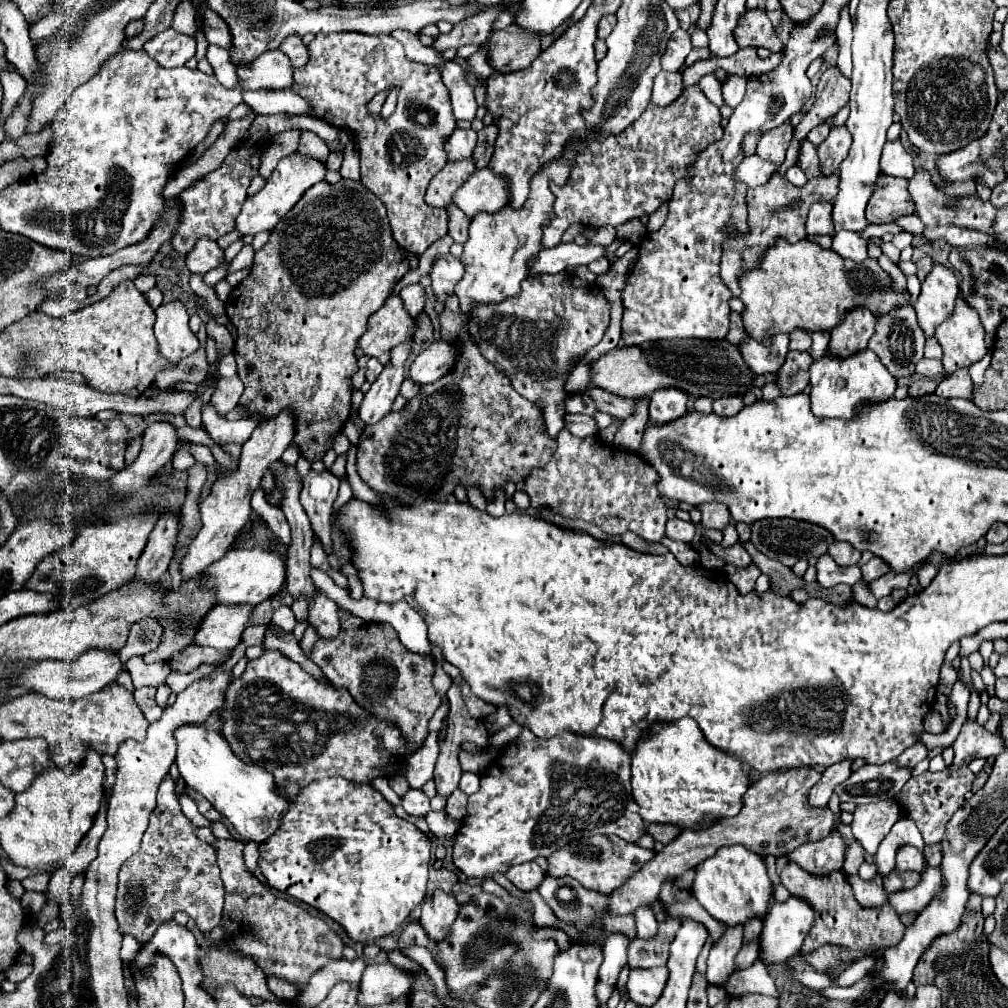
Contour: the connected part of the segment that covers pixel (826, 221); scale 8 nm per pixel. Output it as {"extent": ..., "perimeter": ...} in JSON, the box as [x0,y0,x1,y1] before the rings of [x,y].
{"extent":[806,201,834,235],"perimeter":[[[818,201],[810,207],[806,219],[806,235],[832,235],[834,221],[832,221],[832,205],[826,201]]]}

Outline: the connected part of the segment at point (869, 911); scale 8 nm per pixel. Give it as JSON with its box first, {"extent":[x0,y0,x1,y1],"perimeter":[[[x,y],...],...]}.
{"extent":[780,861,904,963],"perimeter":[[[790,861],[782,869],[780,879],[792,895],[810,901],[810,905],[814,905],[814,909],[818,909],[818,921],[812,925],[812,929],[802,945],[802,953],[808,953],[822,945],[832,943],[832,945],[842,945],[844,947],[842,961],[852,963],[852,961],[860,959],[862,953],[882,951],[882,949],[898,945],[898,941],[904,935],[904,925],[902,925],[898,913],[894,913],[894,909],[888,903],[884,903],[880,907],[862,907],[856,901],[856,897],[850,889],[850,883],[846,881],[846,875],[842,871],[832,871],[826,875],[812,875],[806,869],[802,869],[800,865]]]}

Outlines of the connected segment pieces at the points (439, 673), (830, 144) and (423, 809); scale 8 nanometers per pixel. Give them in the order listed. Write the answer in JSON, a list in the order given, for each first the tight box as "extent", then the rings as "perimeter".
[{"extent":[432,663,452,703],"perimeter":[[[436,663],[436,673],[434,673],[434,679],[432,679],[434,687],[436,687],[436,693],[442,697],[442,703],[448,703],[448,689],[452,687],[452,679],[444,673],[444,669],[440,667],[440,663]]]},{"extent":[818,127,852,177],"perimeter":[[[832,127],[826,141],[822,141],[818,149],[818,159],[822,167],[822,177],[828,177],[840,169],[840,163],[848,157],[852,145],[852,137],[846,127]]]},{"extent":[402,789,430,817],"perimeter":[[[410,789],[404,797],[402,797],[402,807],[408,815],[418,815],[424,817],[430,811],[430,799],[426,797],[426,793],[422,789]]]}]

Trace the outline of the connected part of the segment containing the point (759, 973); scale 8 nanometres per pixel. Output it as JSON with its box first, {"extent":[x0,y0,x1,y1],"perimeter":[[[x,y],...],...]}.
{"extent":[726,961,778,997],"perimeter":[[[754,961],[752,967],[734,971],[730,979],[726,981],[728,995],[746,995],[746,993],[760,993],[760,995],[772,995],[778,997],[778,989],[774,985],[774,979],[770,977],[766,965],[762,961]]]}

